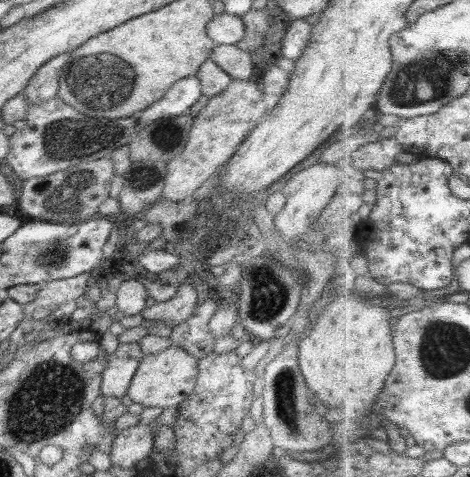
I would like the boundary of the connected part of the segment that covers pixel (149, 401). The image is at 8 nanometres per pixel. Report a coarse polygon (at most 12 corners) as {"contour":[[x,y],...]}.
{"contour":[[171,345],[145,355],[128,388],[143,407],[178,407],[198,359]]}

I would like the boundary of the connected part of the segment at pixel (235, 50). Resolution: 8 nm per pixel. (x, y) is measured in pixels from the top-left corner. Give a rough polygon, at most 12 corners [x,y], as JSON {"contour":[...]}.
{"contour":[[217,45],[210,59],[233,79],[248,80],[254,63],[236,45]]}

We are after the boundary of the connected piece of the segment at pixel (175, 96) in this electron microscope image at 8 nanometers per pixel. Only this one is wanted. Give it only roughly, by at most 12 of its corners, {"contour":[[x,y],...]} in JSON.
{"contour":[[197,75],[176,81],[160,100],[138,111],[140,128],[183,115],[202,96]]}

